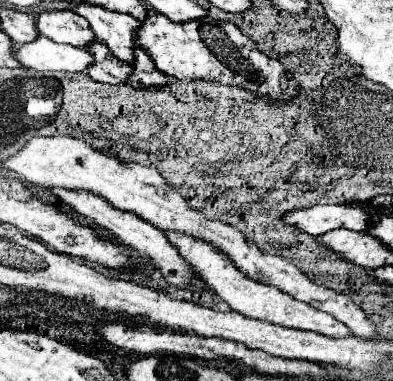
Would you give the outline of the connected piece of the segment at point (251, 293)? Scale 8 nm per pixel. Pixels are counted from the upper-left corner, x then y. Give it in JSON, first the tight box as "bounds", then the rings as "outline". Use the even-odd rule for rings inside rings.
{"bounds":[167,233,351,337],"outline":[[[167,233],[167,239],[171,239],[171,245],[179,247],[179,253],[183,253],[183,257],[195,267],[195,271],[205,279],[205,283],[223,299],[227,301],[227,305],[249,317],[249,319],[259,319],[259,321],[267,321],[273,325],[281,325],[281,327],[291,327],[291,329],[305,329],[305,331],[315,331],[321,333],[325,337],[349,337],[351,329],[347,325],[343,325],[341,321],[337,321],[335,317],[331,317],[329,313],[323,311],[315,311],[313,307],[309,307],[303,301],[293,299],[291,295],[279,291],[273,285],[263,285],[257,281],[247,279],[243,273],[239,273],[235,269],[235,265],[219,251],[215,251],[211,245],[207,243],[199,243],[187,235],[179,235],[179,233]]]}

